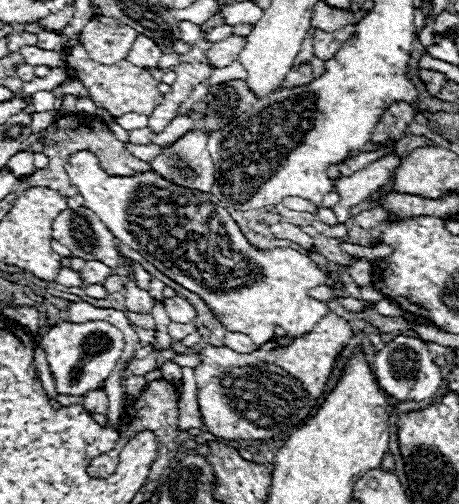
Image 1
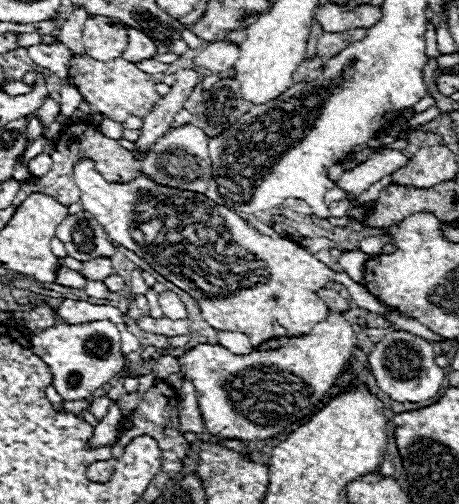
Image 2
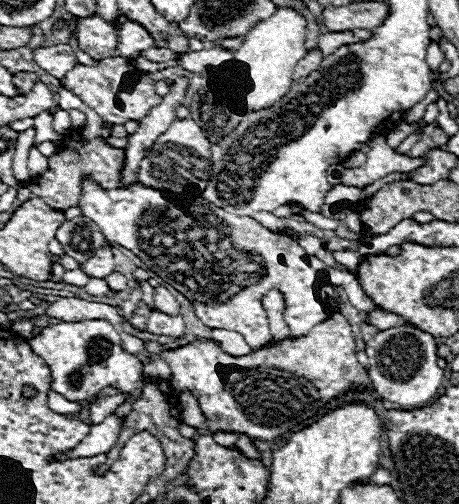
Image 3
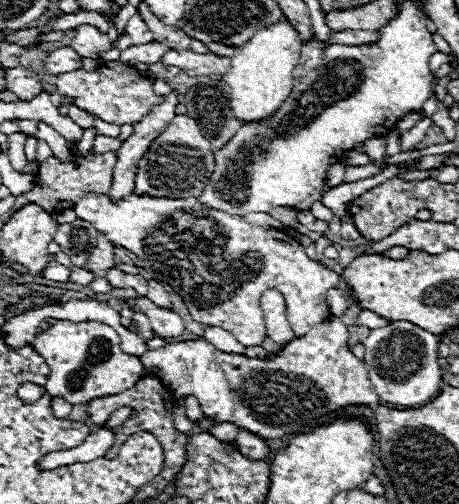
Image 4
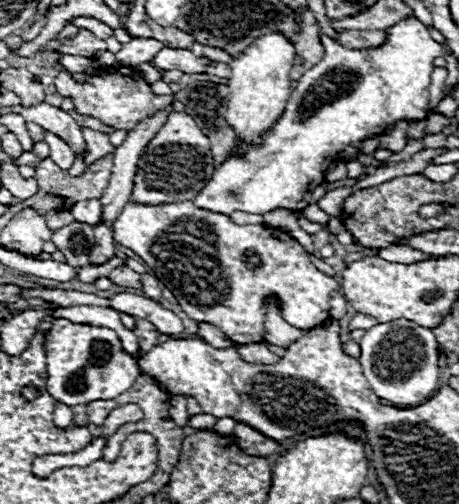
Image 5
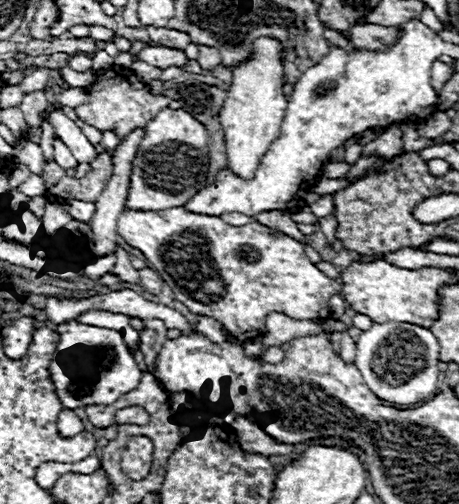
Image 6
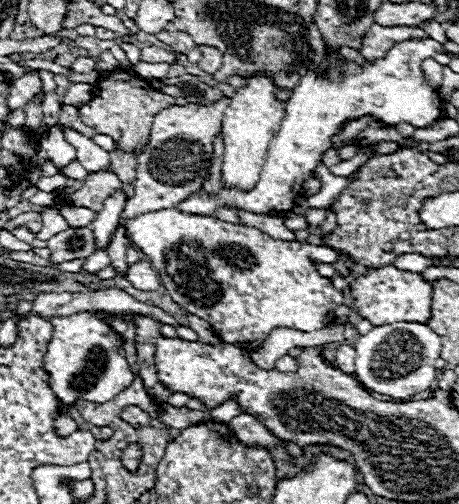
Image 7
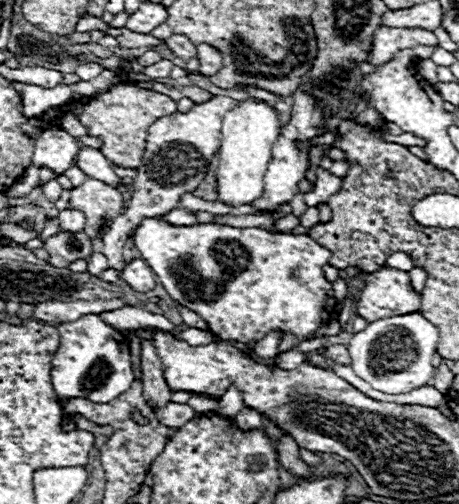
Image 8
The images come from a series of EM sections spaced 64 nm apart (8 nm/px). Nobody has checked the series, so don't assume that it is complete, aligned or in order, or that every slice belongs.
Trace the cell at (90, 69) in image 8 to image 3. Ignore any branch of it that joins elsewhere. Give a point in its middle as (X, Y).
(58, 60)

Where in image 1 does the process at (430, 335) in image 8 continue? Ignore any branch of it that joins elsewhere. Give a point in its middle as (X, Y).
(404, 368)

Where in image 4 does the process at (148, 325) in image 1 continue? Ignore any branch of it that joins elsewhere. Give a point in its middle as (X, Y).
(166, 323)

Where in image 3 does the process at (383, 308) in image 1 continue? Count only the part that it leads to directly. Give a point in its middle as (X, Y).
(224, 263)

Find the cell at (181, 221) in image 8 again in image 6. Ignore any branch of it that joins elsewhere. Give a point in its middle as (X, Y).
(349, 93)

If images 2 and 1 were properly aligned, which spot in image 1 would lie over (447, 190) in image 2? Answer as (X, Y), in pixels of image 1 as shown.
(451, 193)

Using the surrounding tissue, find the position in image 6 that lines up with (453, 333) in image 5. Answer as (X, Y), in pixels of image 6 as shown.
(455, 338)

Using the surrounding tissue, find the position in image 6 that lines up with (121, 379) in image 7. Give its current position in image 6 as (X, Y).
(128, 380)

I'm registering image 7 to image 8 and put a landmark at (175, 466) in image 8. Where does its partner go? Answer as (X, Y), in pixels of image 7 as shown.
(173, 468)

